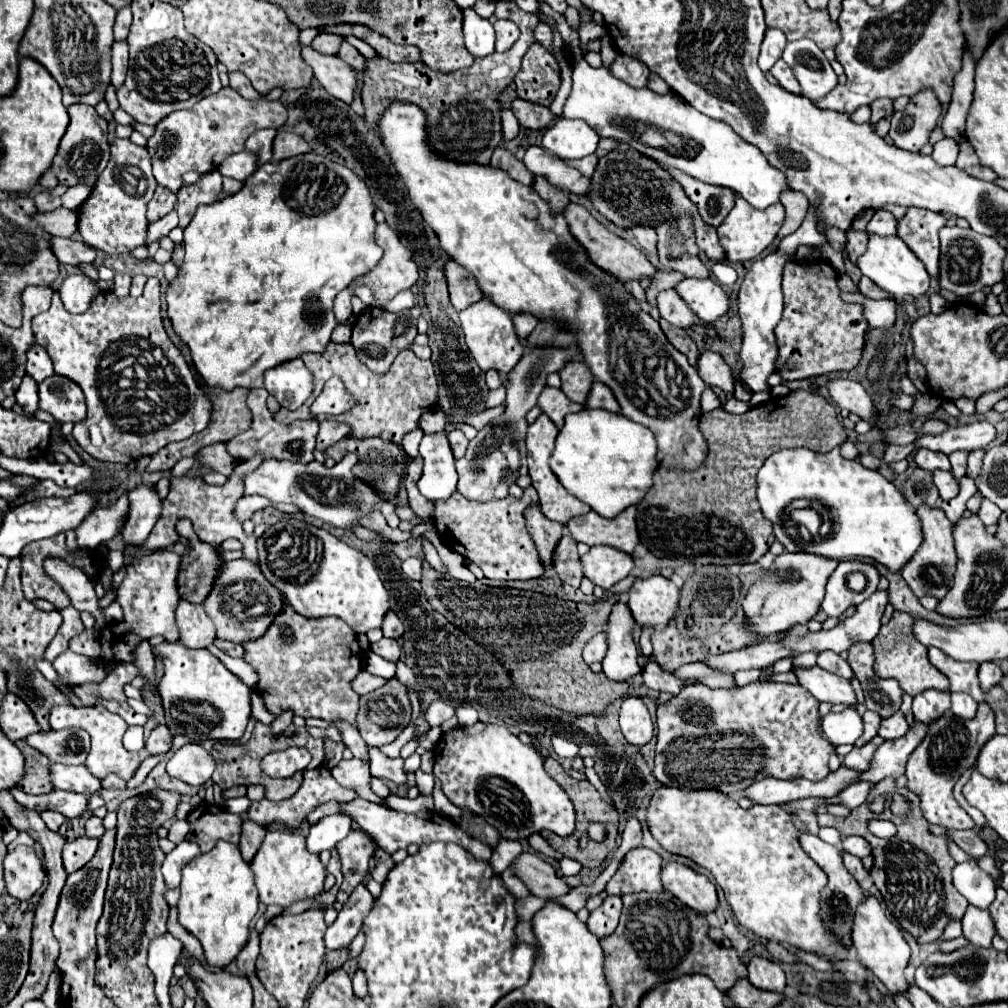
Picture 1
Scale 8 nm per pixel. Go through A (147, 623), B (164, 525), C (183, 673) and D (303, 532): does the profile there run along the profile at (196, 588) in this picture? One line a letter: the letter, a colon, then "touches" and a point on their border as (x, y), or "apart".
A: touches (176, 577)
B: touches (193, 531)
C: apart
D: apart

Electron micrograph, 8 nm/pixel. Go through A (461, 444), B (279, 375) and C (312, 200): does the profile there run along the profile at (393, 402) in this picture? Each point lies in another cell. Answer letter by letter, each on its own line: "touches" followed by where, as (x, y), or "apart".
A: apart
B: touches (312, 388)
C: touches (316, 353)

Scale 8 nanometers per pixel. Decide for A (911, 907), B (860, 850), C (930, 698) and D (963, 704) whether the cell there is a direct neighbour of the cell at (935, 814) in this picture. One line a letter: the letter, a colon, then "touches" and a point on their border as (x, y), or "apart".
A: touches (925, 818)
B: apart
C: touches (937, 719)
D: touches (966, 718)

